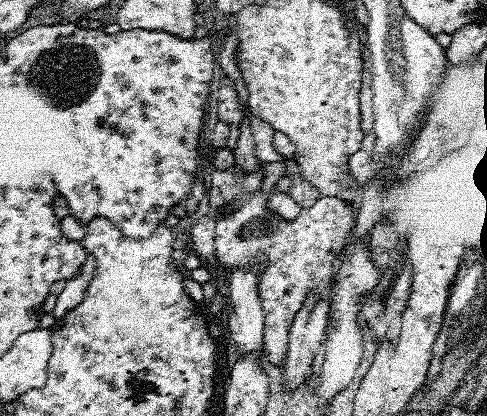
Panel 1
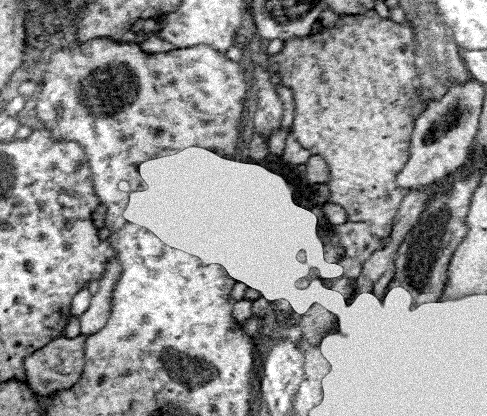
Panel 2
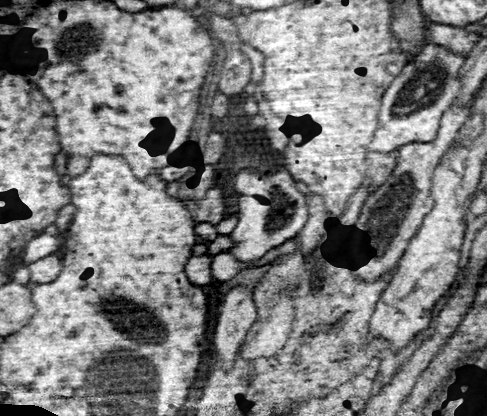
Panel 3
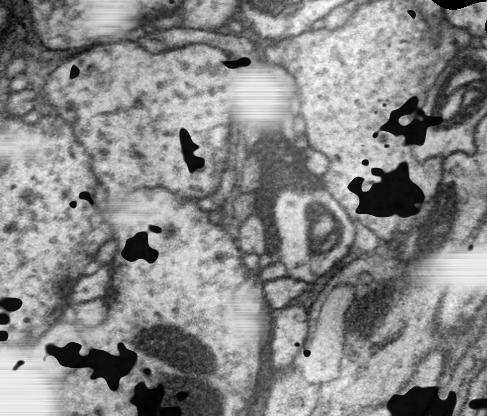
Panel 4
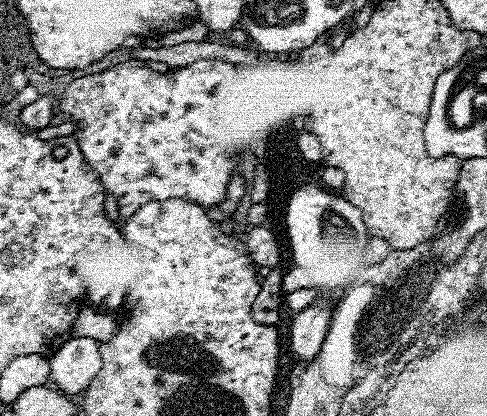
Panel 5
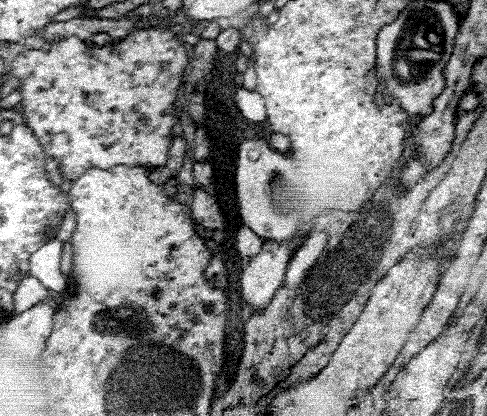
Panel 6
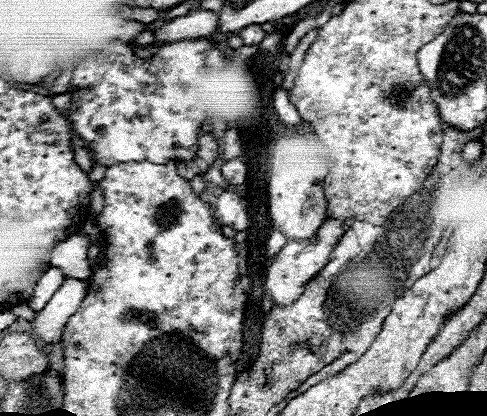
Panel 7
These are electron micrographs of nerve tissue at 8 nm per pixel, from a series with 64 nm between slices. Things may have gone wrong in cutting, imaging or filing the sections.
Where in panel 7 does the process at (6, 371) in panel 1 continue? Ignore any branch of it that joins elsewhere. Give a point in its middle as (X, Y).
(49, 325)

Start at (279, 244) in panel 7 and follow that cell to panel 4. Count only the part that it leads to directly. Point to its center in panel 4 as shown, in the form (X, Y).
(272, 273)

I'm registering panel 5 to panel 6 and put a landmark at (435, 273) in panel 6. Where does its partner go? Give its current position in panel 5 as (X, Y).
(486, 315)

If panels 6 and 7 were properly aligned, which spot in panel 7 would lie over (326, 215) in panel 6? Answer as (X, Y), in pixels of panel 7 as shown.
(355, 229)

